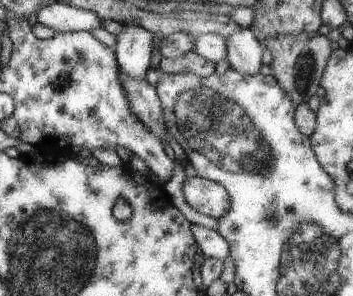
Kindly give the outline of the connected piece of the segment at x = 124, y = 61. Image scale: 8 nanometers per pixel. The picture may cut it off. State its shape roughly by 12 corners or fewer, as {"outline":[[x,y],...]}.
{"outline":[[121,25],[114,49],[118,70],[143,79],[154,34]]}

